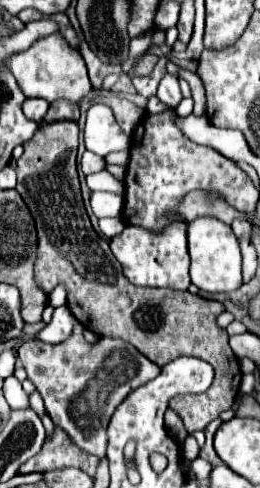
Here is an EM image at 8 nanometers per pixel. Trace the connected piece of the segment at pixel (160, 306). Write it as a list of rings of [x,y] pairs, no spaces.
[[[75,121],[41,125],[31,141],[23,143],[25,153],[17,161],[17,191],[33,215],[39,235],[39,257],[35,263],[37,283],[45,293],[51,293],[57,283],[63,283],[67,289],[67,307],[85,329],[101,337],[119,337],[157,365],[165,365],[165,361],[181,355],[191,355],[213,365],[215,379],[207,393],[175,399],[169,405],[181,415],[189,433],[201,431],[221,411],[231,409],[241,383],[239,361],[229,347],[227,331],[217,325],[217,317],[225,307],[219,301],[209,301],[189,291],[177,293],[173,289],[137,287],[123,277],[109,243],[95,233],[83,207],[75,167],[77,131]]]

